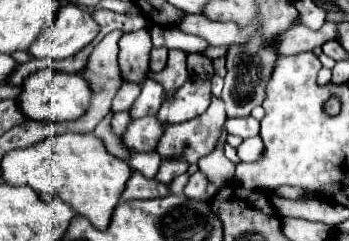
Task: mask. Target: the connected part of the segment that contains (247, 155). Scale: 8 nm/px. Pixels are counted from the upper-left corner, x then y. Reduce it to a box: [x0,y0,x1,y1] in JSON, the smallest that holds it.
[238,136,264,162]

